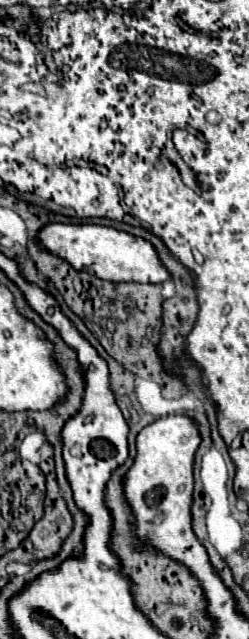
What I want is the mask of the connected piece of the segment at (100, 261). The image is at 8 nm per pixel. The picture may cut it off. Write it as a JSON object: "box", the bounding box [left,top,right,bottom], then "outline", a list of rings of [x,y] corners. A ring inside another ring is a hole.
{"box":[38,224,172,284],"outline":[[[48,224],[40,230],[38,240],[42,248],[64,258],[76,270],[94,272],[102,280],[112,282],[148,282],[162,284],[172,280],[172,274],[160,264],[158,252],[152,242],[132,236],[128,232],[110,228],[110,226],[94,226],[94,224]]]}

